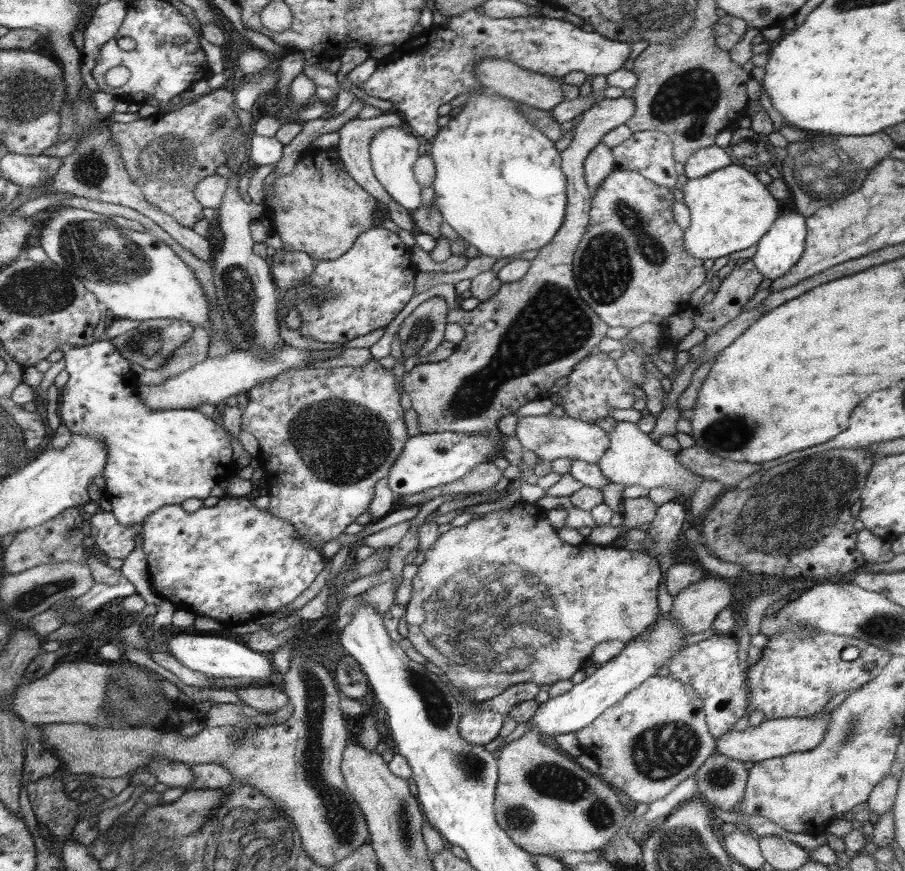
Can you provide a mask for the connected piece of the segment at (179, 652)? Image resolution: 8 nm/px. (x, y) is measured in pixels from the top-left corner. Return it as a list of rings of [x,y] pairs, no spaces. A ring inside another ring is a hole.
[[[179,634],[173,638],[167,638],[165,652],[175,656],[183,666],[203,672],[207,676],[215,676],[221,680],[231,680],[231,678],[249,678],[249,680],[271,680],[277,682],[277,678],[269,678],[271,674],[279,674],[281,670],[277,666],[283,666],[281,662],[269,662],[263,652],[253,652],[247,648],[247,642],[239,644],[227,638],[217,638],[217,636],[191,636],[191,634]]]

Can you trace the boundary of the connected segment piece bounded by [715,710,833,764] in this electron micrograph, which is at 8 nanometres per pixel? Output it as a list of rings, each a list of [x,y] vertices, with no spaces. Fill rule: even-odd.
[[[821,712],[821,716],[815,718],[775,718],[775,720],[767,720],[761,722],[759,726],[753,728],[745,728],[743,732],[727,732],[721,738],[717,738],[715,748],[719,754],[739,760],[739,762],[765,762],[769,758],[781,758],[781,756],[791,756],[797,752],[809,752],[813,748],[817,748],[821,744],[821,740],[825,738],[829,720],[831,720],[831,712]]]

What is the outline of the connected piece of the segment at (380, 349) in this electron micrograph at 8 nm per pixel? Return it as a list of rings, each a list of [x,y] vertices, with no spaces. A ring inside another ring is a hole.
[[[435,284],[435,286],[431,286],[431,288],[423,290],[423,292],[417,292],[415,298],[411,298],[411,302],[407,302],[407,306],[403,306],[403,310],[399,312],[399,318],[395,318],[395,322],[391,322],[391,326],[385,328],[385,334],[369,348],[373,360],[381,360],[381,358],[389,356],[391,336],[397,332],[397,328],[401,326],[401,322],[403,322],[421,302],[425,302],[425,300],[429,300],[429,298],[433,298],[433,296],[441,296],[441,298],[445,300],[447,308],[451,308],[451,310],[461,310],[461,306],[455,304],[455,294],[453,294],[453,292],[455,292],[455,284]]]

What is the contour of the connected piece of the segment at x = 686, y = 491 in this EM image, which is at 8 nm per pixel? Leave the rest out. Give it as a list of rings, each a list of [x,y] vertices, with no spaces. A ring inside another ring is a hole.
[[[617,422],[611,432],[609,432],[609,448],[605,450],[603,458],[597,462],[597,466],[601,468],[603,476],[611,482],[611,484],[621,484],[623,488],[627,486],[641,486],[647,492],[653,488],[663,488],[673,492],[673,500],[677,504],[685,504],[689,502],[697,488],[701,486],[703,478],[695,472],[691,472],[689,468],[685,468],[677,456],[679,450],[665,450],[661,446],[657,446],[655,440],[651,440],[649,436],[645,436],[637,424],[631,422]]]

